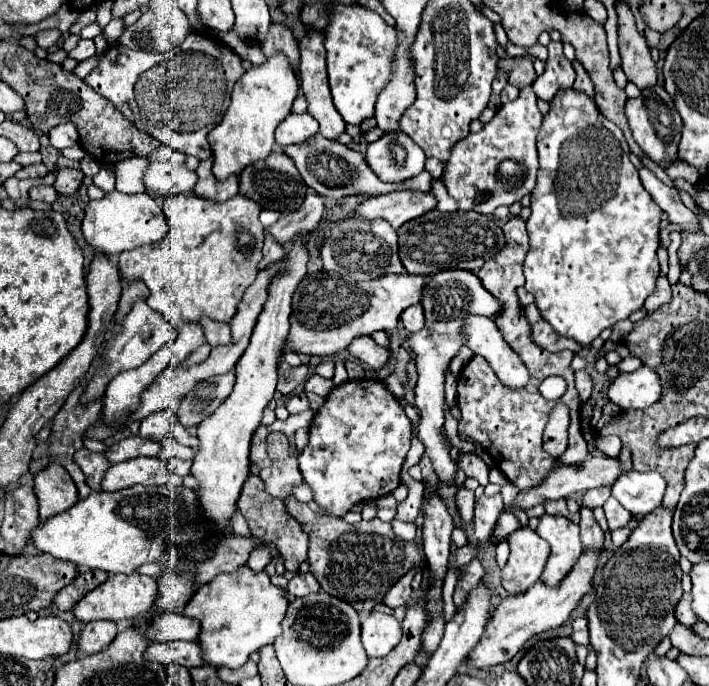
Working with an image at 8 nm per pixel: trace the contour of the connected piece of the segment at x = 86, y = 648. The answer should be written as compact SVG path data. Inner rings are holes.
M91 621L81 629L77 649L83 655L99 653L117 637L117 633L119 629L113 621Z

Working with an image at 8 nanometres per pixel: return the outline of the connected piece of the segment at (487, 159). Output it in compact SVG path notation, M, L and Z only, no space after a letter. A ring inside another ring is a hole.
M527 85L521 89L515 101L501 105L495 117L487 125L483 125L479 133L469 133L467 137L463 137L463 141L457 141L451 147L451 157L445 163L441 179L449 195L457 201L459 211L477 211L483 215L491 215L499 207L497 205L499 195L501 195L501 203L509 207L533 191L535 175L537 175L535 139L541 129L541 119L543 115L537 107L535 91L531 85ZM503 161L515 163L515 173L511 179L505 179L501 177L501 173L497 173ZM479 197L485 197L487 203L493 201L495 205L479 205Z

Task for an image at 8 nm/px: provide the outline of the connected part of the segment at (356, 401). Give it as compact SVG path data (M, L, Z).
M347 381L335 387L317 411L309 429L309 443L299 455L299 469L313 489L315 501L331 515L343 517L351 505L379 499L401 483L399 473L409 441L411 421L381 381Z

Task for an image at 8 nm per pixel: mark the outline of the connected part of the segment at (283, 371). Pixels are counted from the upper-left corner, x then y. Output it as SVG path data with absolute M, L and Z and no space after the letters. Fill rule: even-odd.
M281 361L277 391L281 391L283 395L291 395L291 393L293 393L299 385L303 385L307 379L309 379L309 367L307 367L307 365L291 367L287 361Z

